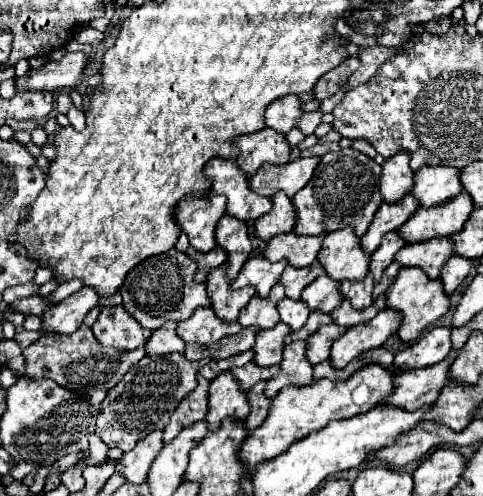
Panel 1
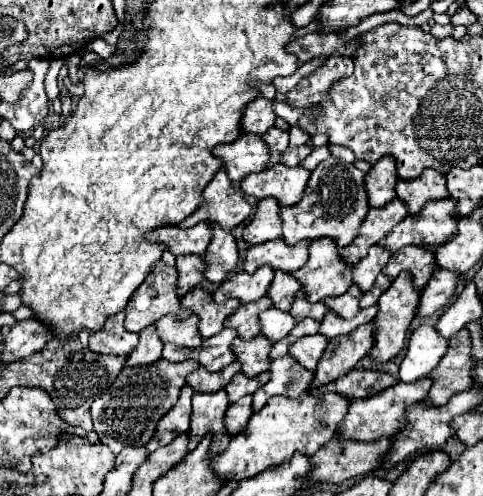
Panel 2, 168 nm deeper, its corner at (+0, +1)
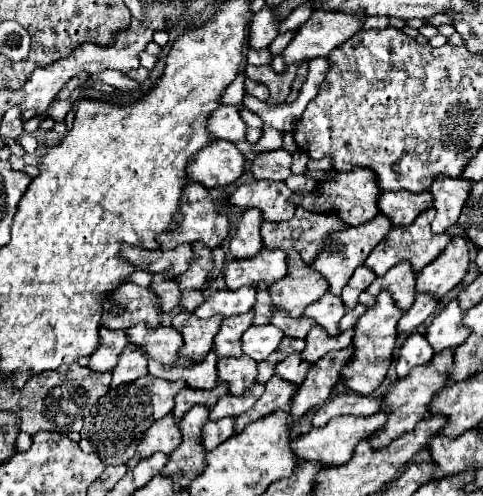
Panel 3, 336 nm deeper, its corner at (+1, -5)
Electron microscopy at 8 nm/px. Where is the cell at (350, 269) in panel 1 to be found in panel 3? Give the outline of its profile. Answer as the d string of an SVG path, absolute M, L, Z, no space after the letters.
M295 250L287 252L287 264L287 276L269 286L271 310L281 310L291 318L299 318L309 304L317 302L327 292L327 280L311 270Z

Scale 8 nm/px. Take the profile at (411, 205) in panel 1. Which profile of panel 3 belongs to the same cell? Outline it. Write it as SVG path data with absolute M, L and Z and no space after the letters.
M377 216L371 222L365 222L363 226L357 228L343 228L339 232L331 232L325 240L325 248L319 250L317 258L311 262L311 268L315 272L319 272L323 278L327 278L329 282L329 292L339 296L343 286L349 282L349 278L353 276L355 268L359 268L365 258L371 254L371 250L387 236L387 232L391 230L391 222L387 222L387 218Z

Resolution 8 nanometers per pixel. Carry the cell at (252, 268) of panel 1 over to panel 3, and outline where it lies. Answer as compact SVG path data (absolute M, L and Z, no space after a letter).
M243 286L239 290L215 290L209 294L209 298L195 308L197 318L211 318L215 314L219 316L237 316L245 314L255 304L255 288Z

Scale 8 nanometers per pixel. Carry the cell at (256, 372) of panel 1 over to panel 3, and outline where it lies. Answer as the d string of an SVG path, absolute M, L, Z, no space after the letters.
M253 384L245 394L241 396L231 396L231 394L225 394L219 398L217 406L209 412L209 420L221 420L225 416L229 418L237 418L239 414L247 412L257 400L259 396L263 394L265 386L263 384Z

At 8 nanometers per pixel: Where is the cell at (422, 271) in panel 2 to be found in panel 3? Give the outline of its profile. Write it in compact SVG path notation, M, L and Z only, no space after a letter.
M399 262L399 266L393 266L383 278L375 278L367 288L371 296L377 296L381 290L387 290L393 296L397 308L409 310L415 298L415 272L407 262Z

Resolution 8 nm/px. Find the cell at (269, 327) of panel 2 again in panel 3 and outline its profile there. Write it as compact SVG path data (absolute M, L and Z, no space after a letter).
M273 324L251 326L241 338L241 348L255 362L263 362L271 352L277 350L281 340L283 340L283 332Z

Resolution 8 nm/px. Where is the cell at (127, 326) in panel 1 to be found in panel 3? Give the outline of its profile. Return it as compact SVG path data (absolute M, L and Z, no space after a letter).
M101 326L99 328L99 346L91 354L87 368L93 372L113 370L113 366L125 346L127 346L127 336L123 330L109 330L109 328Z

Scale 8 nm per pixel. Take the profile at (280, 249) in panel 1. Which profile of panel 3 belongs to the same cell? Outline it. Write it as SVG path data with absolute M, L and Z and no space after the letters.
M263 248L255 258L231 260L223 272L227 290L237 290L241 286L251 286L257 282L273 284L287 274L287 260L283 250Z

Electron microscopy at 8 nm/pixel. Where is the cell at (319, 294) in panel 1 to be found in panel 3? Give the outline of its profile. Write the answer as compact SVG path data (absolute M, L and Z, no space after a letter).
M275 314L271 316L269 324L277 324L283 328L283 334L285 336L291 336L291 338L305 338L311 330L311 326L315 326L315 322L307 320L307 318L287 318L287 314Z

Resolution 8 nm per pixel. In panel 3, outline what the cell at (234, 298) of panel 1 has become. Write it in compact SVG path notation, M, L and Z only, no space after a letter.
M179 312L171 320L171 328L175 328L183 336L183 346L179 350L179 358L185 358L189 362L203 362L203 358L213 348L213 338L219 332L223 318L209 318L201 320L195 318L195 314Z

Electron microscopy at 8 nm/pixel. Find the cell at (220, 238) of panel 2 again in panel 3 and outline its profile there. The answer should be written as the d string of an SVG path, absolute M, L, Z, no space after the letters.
M199 242L193 244L193 258L189 262L189 268L177 276L177 286L179 290L185 288L201 288L207 282L207 276L213 268L213 260L211 260L211 250L207 250L207 246L199 246Z

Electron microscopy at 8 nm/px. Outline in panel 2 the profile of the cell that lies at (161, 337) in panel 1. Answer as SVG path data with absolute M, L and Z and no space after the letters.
M144 328L144 332L140 332L138 346L128 356L126 366L144 366L144 364L156 362L162 356L162 348L164 348L164 344L162 344L156 328Z

